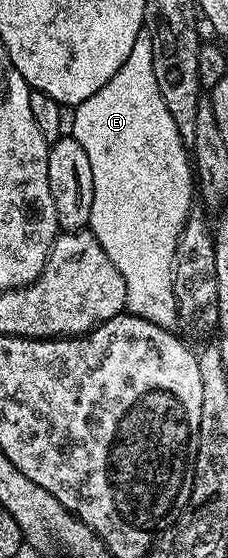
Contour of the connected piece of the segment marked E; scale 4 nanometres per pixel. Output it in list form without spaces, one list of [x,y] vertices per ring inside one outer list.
[[[144,28],[135,40],[135,48],[131,48],[127,60],[123,60],[123,68],[119,68],[95,96],[87,96],[76,109],[75,130],[71,137],[83,144],[83,152],[87,152],[87,160],[91,160],[91,180],[95,180],[88,229],[93,231],[95,240],[99,240],[103,252],[111,256],[111,264],[119,268],[119,276],[123,276],[127,284],[126,311],[143,320],[151,320],[151,324],[159,324],[159,328],[176,331],[173,261],[179,236],[195,205],[195,175],[187,143],[181,139],[175,120],[171,120],[171,112],[167,112],[163,92],[159,92],[155,64],[151,60],[151,36]]]

